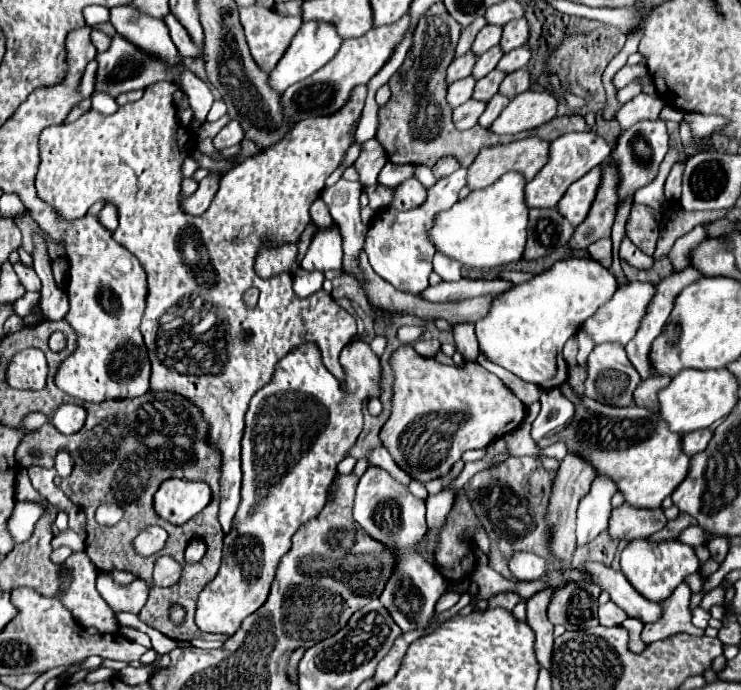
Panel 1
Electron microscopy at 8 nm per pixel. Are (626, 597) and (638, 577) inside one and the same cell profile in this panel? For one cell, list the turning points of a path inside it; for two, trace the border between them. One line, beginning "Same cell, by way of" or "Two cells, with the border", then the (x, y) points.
Two cells, with the border (621, 570), (628, 579), (628, 582), (635, 588), (635, 591), (638, 591), (644, 598), (652, 602), (661, 603)

